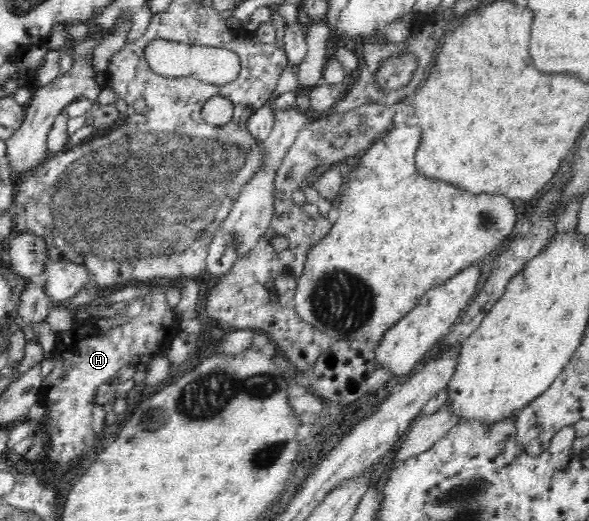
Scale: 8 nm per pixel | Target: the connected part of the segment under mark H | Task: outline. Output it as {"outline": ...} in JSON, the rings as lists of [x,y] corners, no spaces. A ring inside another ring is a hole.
{"outline":[[[149,281],[153,283],[151,286],[151,290],[149,290],[149,294],[143,298],[143,307],[141,313],[135,318],[129,318],[125,320],[123,324],[113,324],[113,326],[109,326],[109,328],[101,328],[101,326],[97,326],[97,324],[90,324],[85,322],[76,322],[73,319],[72,325],[65,330],[59,331],[55,333],[55,346],[53,346],[53,352],[51,352],[51,360],[53,360],[53,368],[51,368],[51,372],[47,374],[47,376],[41,376],[41,386],[39,392],[39,402],[45,404],[45,414],[43,416],[43,420],[41,420],[41,432],[46,432],[43,434],[47,438],[49,438],[49,442],[47,442],[45,451],[45,456],[47,456],[47,462],[51,462],[51,464],[57,464],[57,466],[63,466],[63,464],[69,464],[71,460],[77,459],[79,454],[82,454],[84,448],[90,446],[94,443],[93,438],[95,438],[95,433],[93,433],[93,426],[91,422],[92,419],[92,409],[95,405],[95,394],[97,394],[97,388],[102,384],[111,384],[111,380],[117,376],[117,372],[122,368],[129,368],[129,366],[133,367],[135,364],[135,358],[141,358],[141,356],[147,356],[147,358],[155,358],[156,356],[166,356],[167,346],[169,346],[169,342],[177,336],[179,333],[179,320],[181,319],[177,313],[175,313],[173,309],[173,305],[169,303],[169,299],[167,299],[167,294],[165,293],[165,286],[158,286],[157,282]]]}

